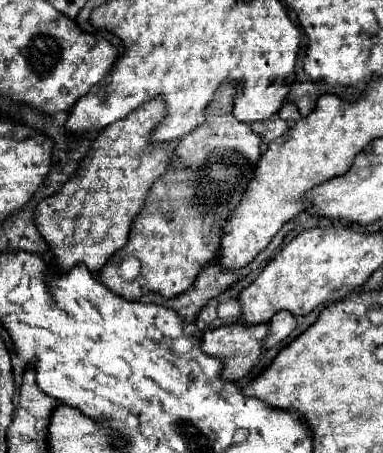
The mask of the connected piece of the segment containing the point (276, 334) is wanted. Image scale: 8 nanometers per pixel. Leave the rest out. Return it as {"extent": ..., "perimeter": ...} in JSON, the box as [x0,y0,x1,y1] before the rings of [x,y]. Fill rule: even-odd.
{"extent":[265,311,297,349],"perimeter":[[[279,311],[279,313],[269,321],[269,325],[271,325],[271,333],[267,333],[267,341],[265,341],[267,349],[269,349],[269,347],[275,347],[275,345],[281,343],[283,339],[287,339],[287,337],[291,335],[291,331],[297,327],[297,319],[295,319],[295,315],[289,313],[289,311]]]}

